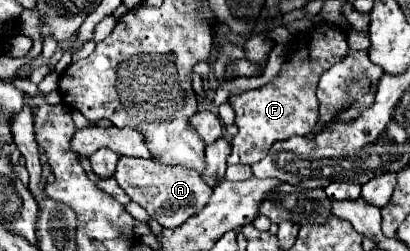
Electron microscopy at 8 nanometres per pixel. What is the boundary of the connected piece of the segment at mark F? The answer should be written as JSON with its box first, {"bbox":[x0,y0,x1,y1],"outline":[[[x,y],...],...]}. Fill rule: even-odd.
{"bbox":[228,26,350,164],"outline":[[[316,26],[306,38],[306,46],[300,46],[304,52],[296,52],[290,64],[284,62],[280,74],[270,84],[240,96],[230,96],[240,132],[232,138],[232,154],[228,156],[228,164],[256,164],[268,154],[268,148],[274,142],[288,140],[292,136],[308,136],[314,132],[318,120],[318,80],[332,64],[348,56],[350,50],[346,34],[330,26]]]}

